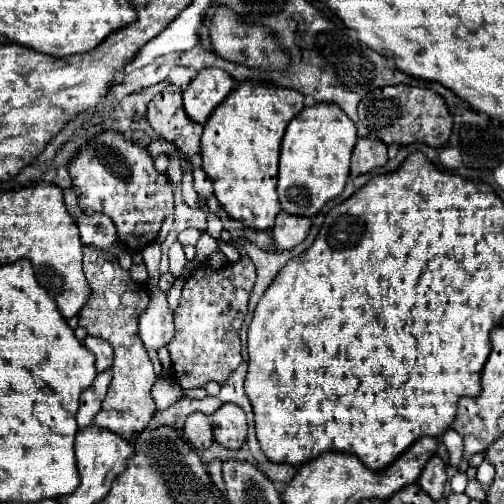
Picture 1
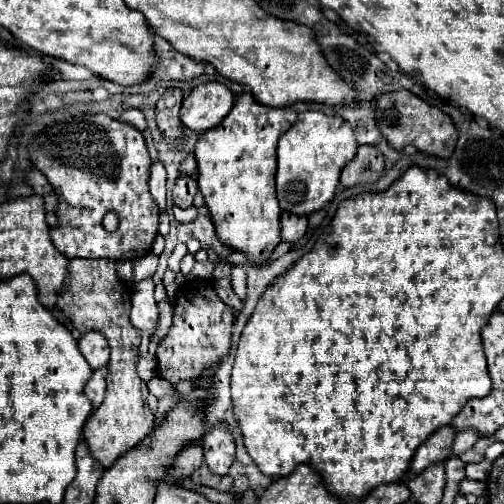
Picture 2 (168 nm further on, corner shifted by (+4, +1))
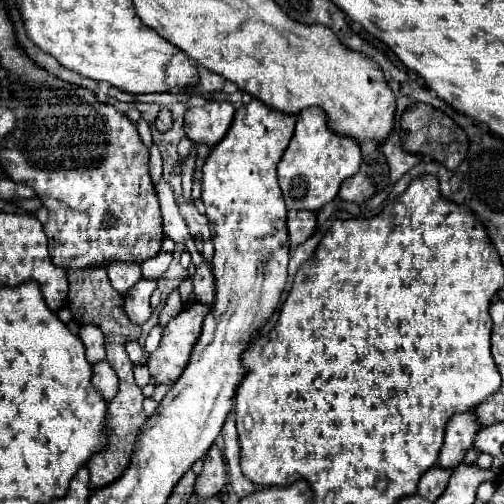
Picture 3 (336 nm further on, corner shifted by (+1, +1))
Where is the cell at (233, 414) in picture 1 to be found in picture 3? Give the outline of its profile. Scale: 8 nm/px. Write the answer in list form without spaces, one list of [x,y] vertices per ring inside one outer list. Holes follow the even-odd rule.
[[[212,445],[204,455],[204,469],[196,479],[196,491],[202,497],[212,497],[226,485],[226,481],[226,459],[222,455],[222,449],[218,445]]]

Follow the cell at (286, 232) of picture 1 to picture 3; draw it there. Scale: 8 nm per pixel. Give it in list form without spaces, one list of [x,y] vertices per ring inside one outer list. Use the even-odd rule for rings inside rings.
[[[288,211],[288,237],[292,247],[304,243],[312,235],[314,227],[316,227],[314,211]]]

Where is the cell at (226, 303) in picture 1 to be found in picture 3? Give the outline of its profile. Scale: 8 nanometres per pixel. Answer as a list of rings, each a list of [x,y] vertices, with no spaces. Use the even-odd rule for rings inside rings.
[[[188,303],[166,327],[164,327],[164,333],[162,333],[162,343],[160,347],[148,357],[148,363],[146,367],[150,369],[150,375],[154,377],[154,383],[176,383],[176,379],[182,375],[184,367],[188,365],[188,359],[192,355],[192,347],[194,343],[198,341],[200,337],[200,331],[202,331],[202,323],[204,323],[204,317],[208,315],[210,311],[210,305],[206,303]]]

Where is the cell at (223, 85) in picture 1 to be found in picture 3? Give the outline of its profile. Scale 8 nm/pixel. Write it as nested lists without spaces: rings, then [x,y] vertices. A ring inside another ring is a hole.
[[[208,101],[204,107],[190,107],[184,117],[184,131],[194,143],[216,145],[228,131],[234,105],[230,101]]]

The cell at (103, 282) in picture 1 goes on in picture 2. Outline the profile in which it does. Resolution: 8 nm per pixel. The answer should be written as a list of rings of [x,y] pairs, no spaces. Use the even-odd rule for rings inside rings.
[[[71,259],[63,289],[57,299],[57,307],[71,319],[77,331],[101,331],[111,349],[111,359],[107,365],[107,397],[101,407],[91,413],[83,429],[83,437],[89,443],[93,459],[99,461],[103,469],[109,469],[119,455],[139,445],[155,425],[155,417],[145,405],[149,395],[147,385],[135,371],[141,331],[137,331],[129,321],[131,287],[119,281],[115,263],[109,259]]]

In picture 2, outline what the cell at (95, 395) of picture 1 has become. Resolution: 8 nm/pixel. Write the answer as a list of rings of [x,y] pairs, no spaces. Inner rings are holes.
[[[101,367],[93,371],[91,379],[85,385],[85,395],[91,399],[93,409],[97,409],[105,399],[105,379],[107,379],[107,367]]]

